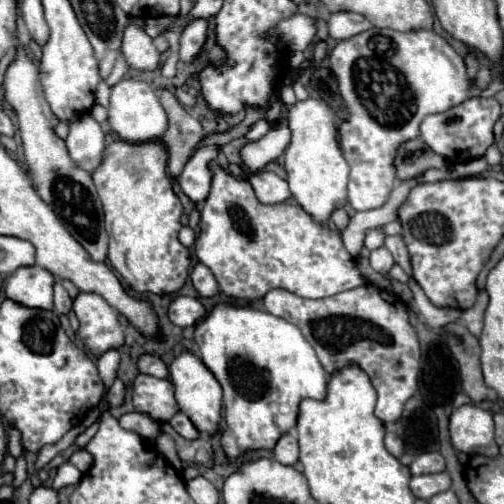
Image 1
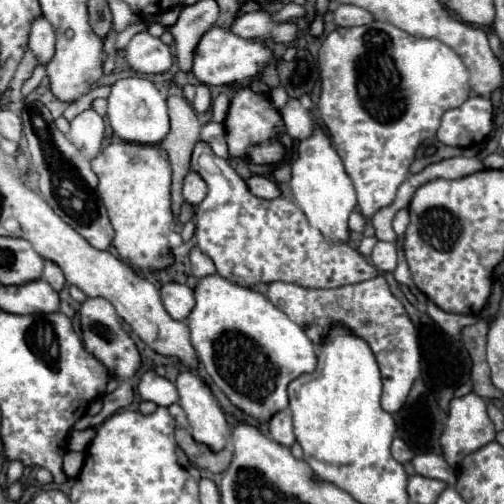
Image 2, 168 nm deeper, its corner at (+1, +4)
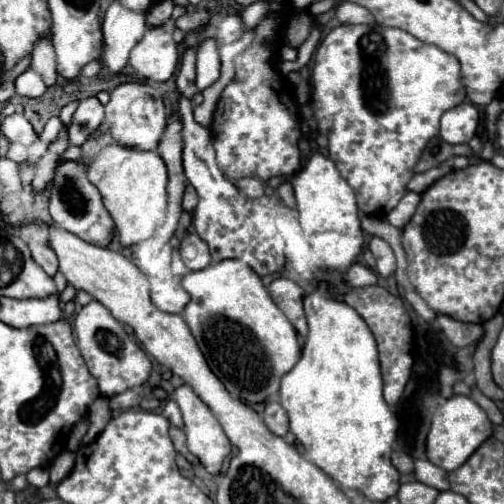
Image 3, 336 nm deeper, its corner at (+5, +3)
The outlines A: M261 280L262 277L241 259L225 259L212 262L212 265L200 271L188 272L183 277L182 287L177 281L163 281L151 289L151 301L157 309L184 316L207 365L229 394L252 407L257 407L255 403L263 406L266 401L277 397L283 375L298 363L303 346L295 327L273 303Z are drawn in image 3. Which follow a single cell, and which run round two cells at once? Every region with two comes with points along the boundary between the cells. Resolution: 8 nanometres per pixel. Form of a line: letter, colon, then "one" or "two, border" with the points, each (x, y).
A: two, border (182, 286), (189, 295), (189, 300), (181, 311), (182, 313)

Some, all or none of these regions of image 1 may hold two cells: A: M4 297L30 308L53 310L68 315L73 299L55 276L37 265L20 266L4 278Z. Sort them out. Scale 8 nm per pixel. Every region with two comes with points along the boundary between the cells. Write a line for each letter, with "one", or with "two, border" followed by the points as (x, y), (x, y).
A: two, border (56, 280), (52, 288), (53, 309)

